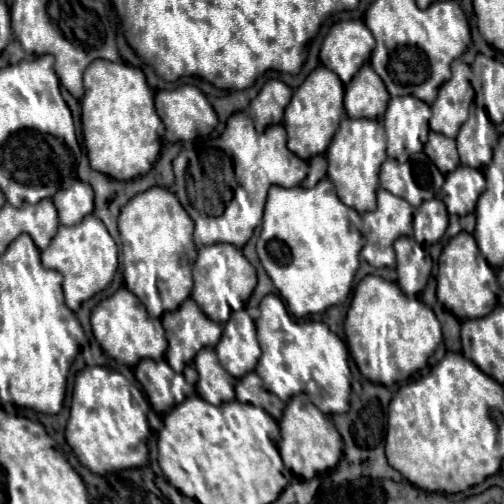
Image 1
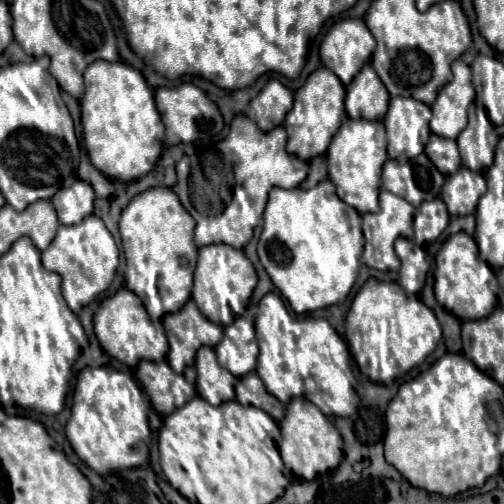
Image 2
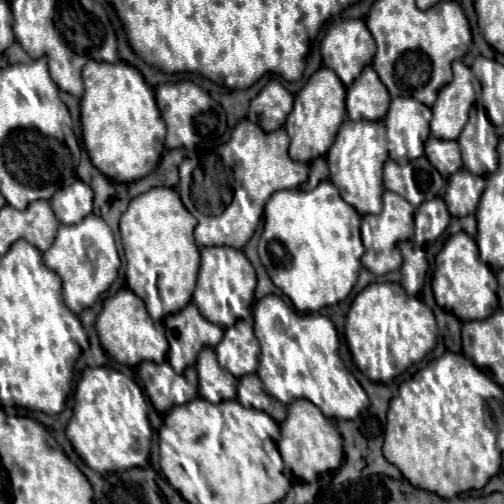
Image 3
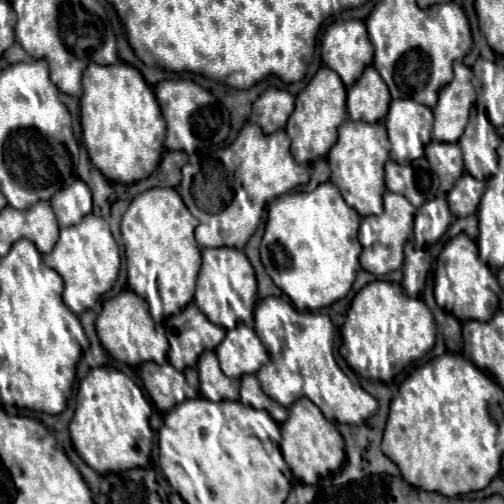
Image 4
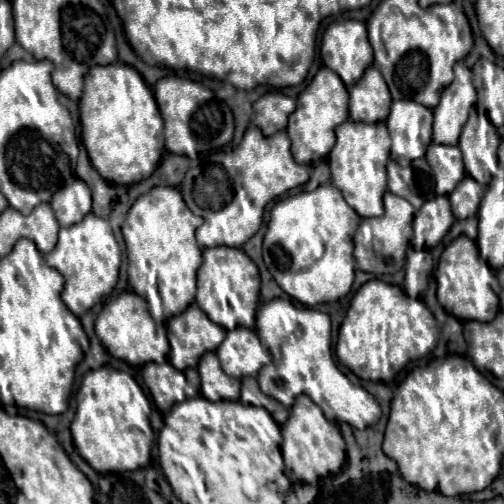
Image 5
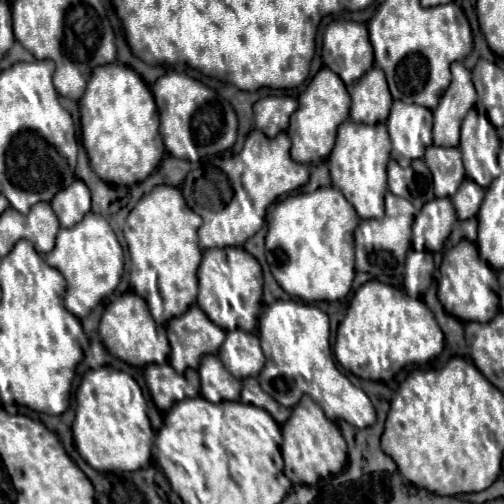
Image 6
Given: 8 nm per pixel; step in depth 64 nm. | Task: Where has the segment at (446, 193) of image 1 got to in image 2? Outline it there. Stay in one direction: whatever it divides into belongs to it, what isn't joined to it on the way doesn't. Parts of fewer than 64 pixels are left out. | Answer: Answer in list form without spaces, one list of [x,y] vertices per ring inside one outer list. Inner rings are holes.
[[[460,168],[460,172],[446,178],[442,188],[442,200],[452,216],[474,214],[480,196],[484,194],[486,180],[482,173]]]

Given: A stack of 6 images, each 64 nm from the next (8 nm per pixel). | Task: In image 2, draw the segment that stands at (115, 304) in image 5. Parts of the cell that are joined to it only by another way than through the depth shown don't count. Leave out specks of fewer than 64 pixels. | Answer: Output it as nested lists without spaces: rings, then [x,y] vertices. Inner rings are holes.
[[[120,288],[114,296],[106,298],[94,314],[94,332],[100,346],[122,364],[134,368],[140,360],[161,361],[168,352],[168,341],[161,321],[151,320],[142,300],[128,288]]]

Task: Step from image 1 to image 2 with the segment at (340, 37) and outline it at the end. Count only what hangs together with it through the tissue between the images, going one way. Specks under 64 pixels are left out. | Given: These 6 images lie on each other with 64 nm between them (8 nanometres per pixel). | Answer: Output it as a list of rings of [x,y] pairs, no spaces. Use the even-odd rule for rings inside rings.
[[[344,18],[336,22],[320,44],[320,60],[330,68],[346,86],[370,62],[376,40],[368,32],[364,20]]]

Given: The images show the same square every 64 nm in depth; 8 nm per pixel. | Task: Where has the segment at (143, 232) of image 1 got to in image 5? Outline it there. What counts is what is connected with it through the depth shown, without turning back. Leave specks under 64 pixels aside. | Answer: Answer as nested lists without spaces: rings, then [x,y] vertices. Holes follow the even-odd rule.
[[[156,186],[148,194],[142,194],[130,212],[126,214],[126,220],[122,224],[122,234],[126,240],[126,252],[128,252],[128,284],[134,288],[138,296],[142,296],[148,302],[148,310],[153,320],[164,322],[188,308],[188,304],[194,302],[196,296],[196,272],[202,264],[202,250],[196,244],[196,228],[202,226],[203,218],[190,212],[190,208],[184,204],[182,195],[172,186]]]

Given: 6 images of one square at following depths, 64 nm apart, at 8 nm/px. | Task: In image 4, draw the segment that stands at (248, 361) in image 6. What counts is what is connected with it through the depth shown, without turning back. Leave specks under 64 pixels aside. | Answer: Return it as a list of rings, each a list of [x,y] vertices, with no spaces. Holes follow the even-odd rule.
[[[238,324],[234,330],[226,332],[226,338],[216,348],[216,356],[220,360],[222,372],[228,378],[256,374],[260,366],[268,364],[270,360],[256,332],[246,324]]]

